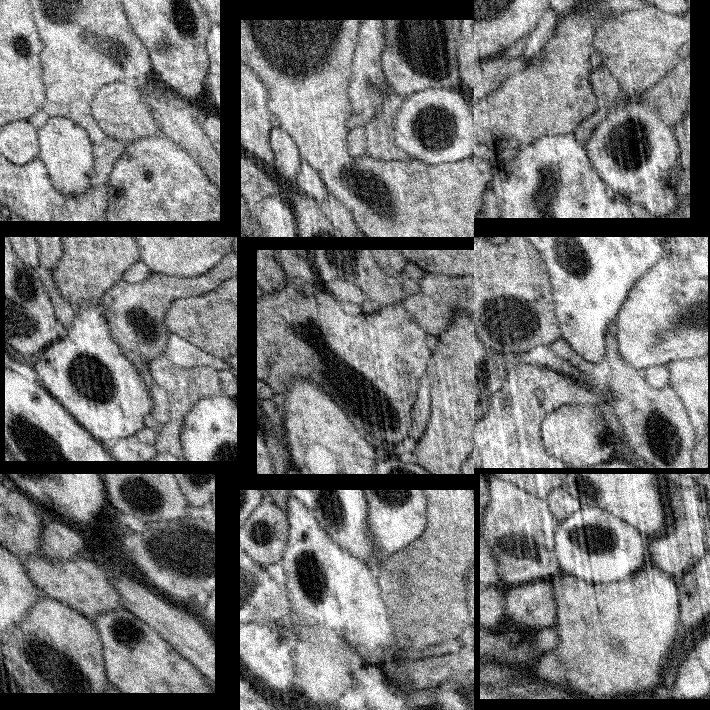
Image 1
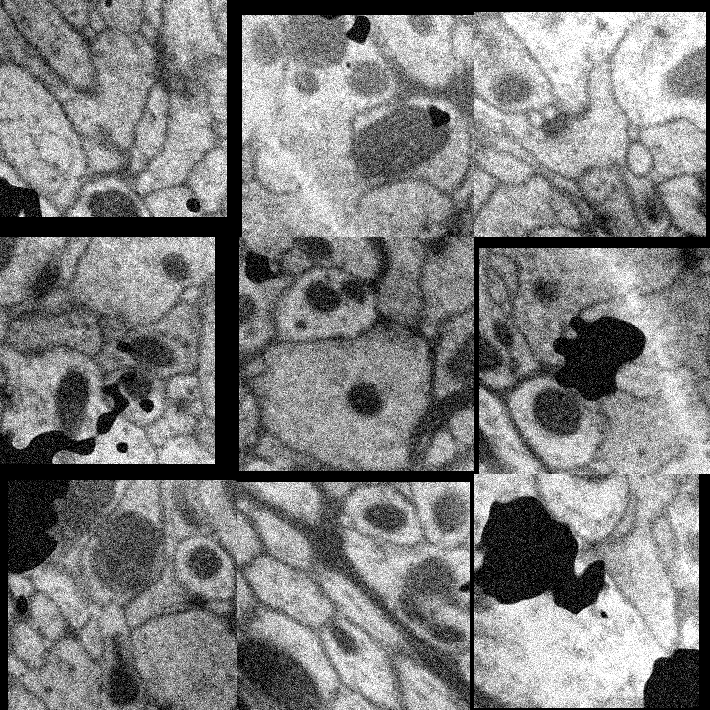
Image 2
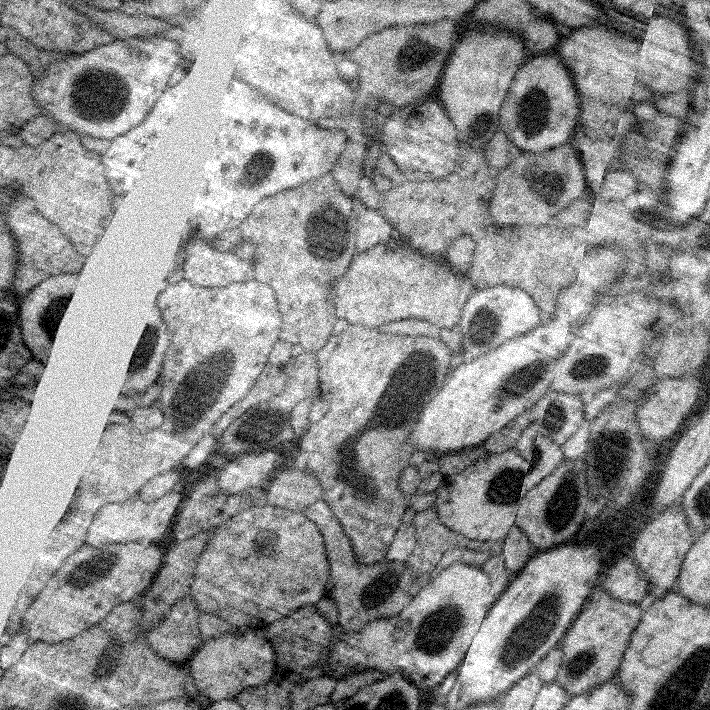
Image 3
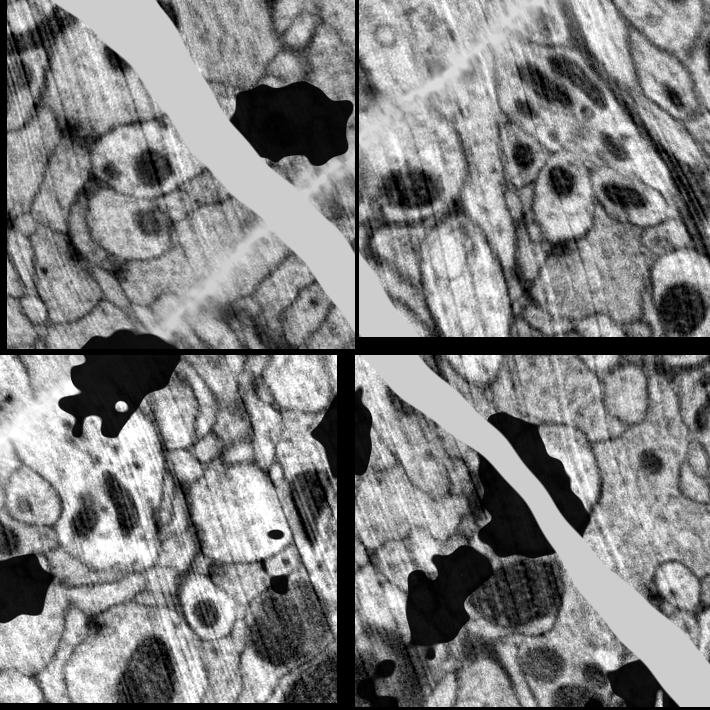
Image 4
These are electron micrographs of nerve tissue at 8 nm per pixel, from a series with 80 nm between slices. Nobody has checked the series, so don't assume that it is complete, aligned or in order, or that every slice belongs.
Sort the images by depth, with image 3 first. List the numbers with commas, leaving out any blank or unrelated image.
3, 1, 2, 4

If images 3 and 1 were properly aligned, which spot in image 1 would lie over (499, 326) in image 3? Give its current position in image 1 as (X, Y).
(392, 503)

